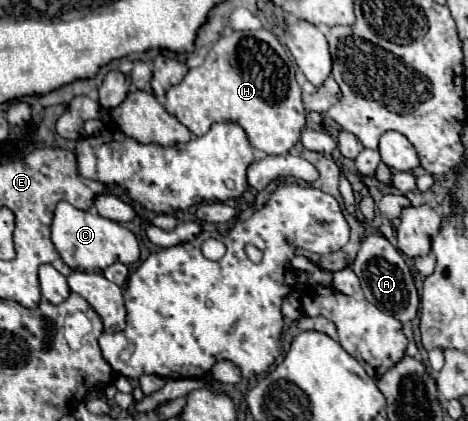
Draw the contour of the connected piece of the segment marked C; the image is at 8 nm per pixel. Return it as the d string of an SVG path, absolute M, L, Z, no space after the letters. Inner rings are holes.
M60 202L54 210L54 220L52 220L52 242L60 254L60 258L72 268L72 270L92 270L92 272L102 272L114 262L122 262L126 266L134 264L140 258L140 246L136 236L122 224L108 220L100 216L94 210L82 212L70 206L68 202Z

